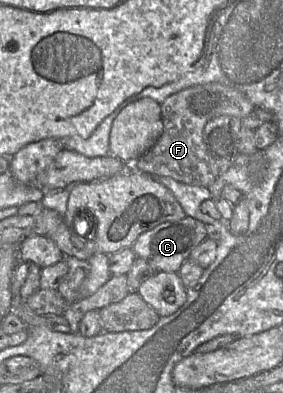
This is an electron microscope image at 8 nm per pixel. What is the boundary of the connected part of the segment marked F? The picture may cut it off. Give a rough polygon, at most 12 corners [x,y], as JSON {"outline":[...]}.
{"outline":[[220,83],[161,104],[163,133],[137,170],[209,187],[221,171],[203,140],[222,115],[255,108]]}

